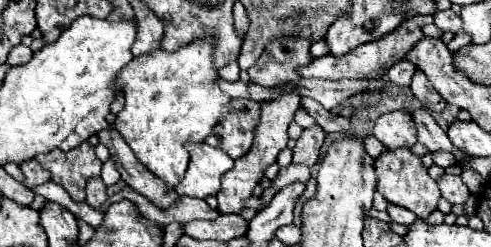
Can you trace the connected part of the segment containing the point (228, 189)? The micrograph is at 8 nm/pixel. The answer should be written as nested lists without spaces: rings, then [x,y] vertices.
[[[282,95],[280,99],[274,101],[266,101],[262,103],[262,117],[260,117],[260,125],[256,129],[256,137],[252,143],[252,149],[240,157],[234,165],[234,169],[230,169],[230,173],[226,173],[222,177],[222,189],[218,193],[218,213],[228,215],[228,213],[240,213],[246,205],[246,201],[252,197],[254,187],[260,185],[264,171],[276,163],[278,153],[286,147],[288,143],[288,125],[294,121],[294,113],[300,107],[300,97],[298,95]]]

